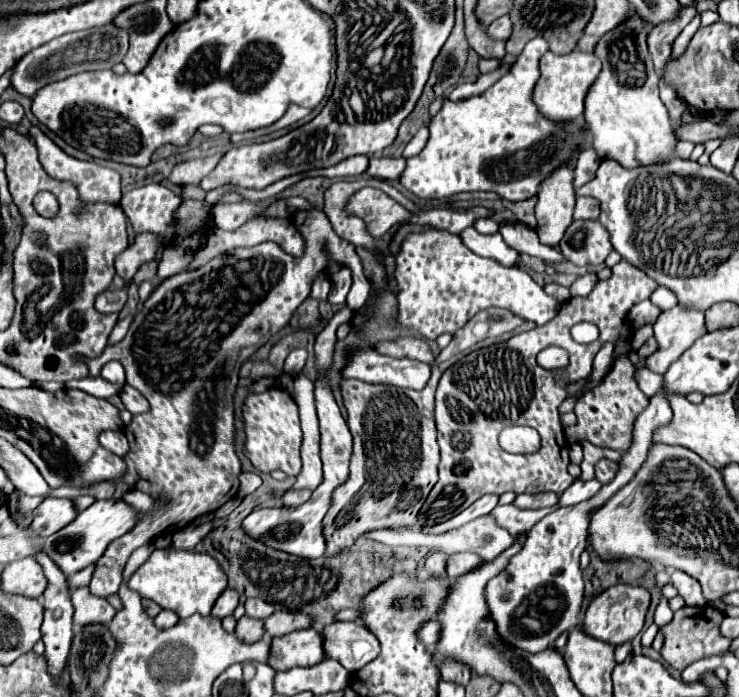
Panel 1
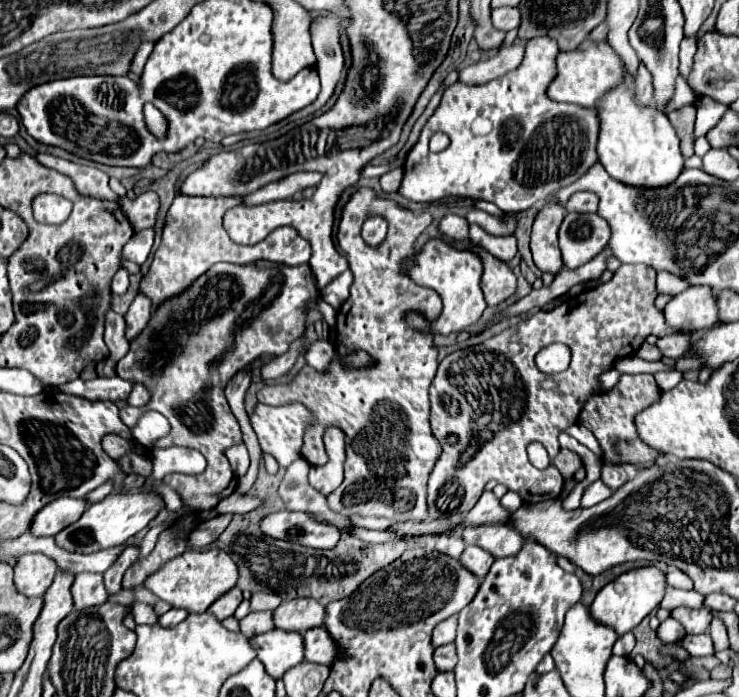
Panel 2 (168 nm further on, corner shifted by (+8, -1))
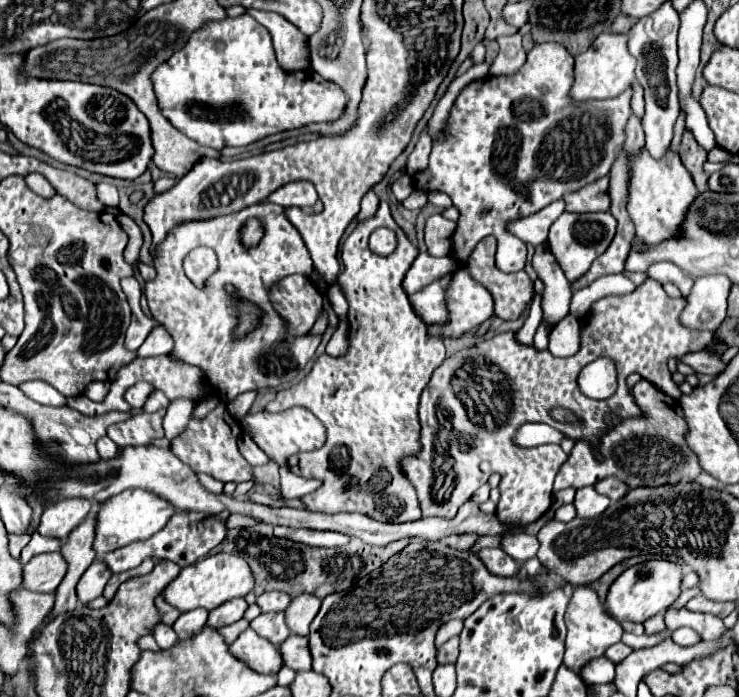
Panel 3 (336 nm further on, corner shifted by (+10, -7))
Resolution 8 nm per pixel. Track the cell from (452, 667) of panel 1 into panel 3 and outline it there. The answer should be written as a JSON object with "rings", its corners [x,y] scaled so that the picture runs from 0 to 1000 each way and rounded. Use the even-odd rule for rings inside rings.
{"rings":[[[620,912],[617,915],[609,915],[604,924],[598,924],[593,930],[593,953],[614,953],[620,944]]]}

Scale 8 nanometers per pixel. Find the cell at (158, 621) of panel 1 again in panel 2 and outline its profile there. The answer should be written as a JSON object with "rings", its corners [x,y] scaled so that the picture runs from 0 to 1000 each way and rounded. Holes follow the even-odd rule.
{"rings":[[[233,872],[233,875],[227,875],[225,881],[219,881],[219,884],[217,884],[217,898],[222,898],[222,901],[233,901],[233,898],[244,895],[254,881],[257,881],[254,875]]]}

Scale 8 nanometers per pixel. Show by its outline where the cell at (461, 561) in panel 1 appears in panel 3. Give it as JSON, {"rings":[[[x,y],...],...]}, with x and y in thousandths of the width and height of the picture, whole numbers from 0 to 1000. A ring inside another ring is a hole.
{"rings":[[[652,786],[644,792],[644,798],[650,798],[650,803],[660,815],[660,821],[666,821],[671,826],[696,826],[704,818],[704,809],[696,806],[677,786]]]}

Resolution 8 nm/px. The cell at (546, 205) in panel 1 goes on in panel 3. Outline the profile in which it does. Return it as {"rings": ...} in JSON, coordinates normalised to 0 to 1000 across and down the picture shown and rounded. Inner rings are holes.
{"rings":[[[742,350],[725,353],[725,362],[720,367],[720,382],[728,399],[736,405],[736,419],[733,419],[736,459],[744,468],[752,468],[752,462],[769,451],[774,428],[774,416],[769,410],[771,405],[766,402],[760,385],[752,379],[752,370],[747,370],[747,359],[742,356]]]}

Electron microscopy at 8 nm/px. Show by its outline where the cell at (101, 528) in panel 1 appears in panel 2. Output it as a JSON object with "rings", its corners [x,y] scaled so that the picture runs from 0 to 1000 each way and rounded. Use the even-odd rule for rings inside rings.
{"rings":[[[189,703],[189,706],[173,706],[173,709],[146,709],[141,717],[122,723],[122,729],[108,740],[106,749],[95,752],[89,760],[76,766],[78,783],[84,783],[92,792],[106,795],[122,795],[133,792],[135,786],[149,786],[168,780],[173,772],[184,769],[189,760],[195,760],[222,729],[222,717],[214,709]]]}

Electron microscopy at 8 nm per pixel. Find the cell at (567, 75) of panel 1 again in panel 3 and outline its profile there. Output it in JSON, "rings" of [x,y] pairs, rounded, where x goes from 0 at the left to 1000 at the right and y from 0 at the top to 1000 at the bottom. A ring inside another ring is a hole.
{"rings":[[[815,46],[801,66],[779,80],[777,86],[777,121],[771,126],[774,143],[817,143],[817,141],[831,141],[839,132],[850,129],[858,118],[858,98],[861,98],[861,83],[853,80],[847,69],[847,49],[825,49]]]}

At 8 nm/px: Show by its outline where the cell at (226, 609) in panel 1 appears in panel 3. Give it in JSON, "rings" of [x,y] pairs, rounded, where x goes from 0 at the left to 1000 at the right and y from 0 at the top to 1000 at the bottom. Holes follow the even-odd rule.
{"rings":[[[330,858],[311,861],[309,867],[300,867],[298,872],[287,875],[281,881],[281,895],[290,898],[290,901],[300,901],[306,895],[314,895],[314,892],[319,892],[319,890],[325,890],[330,884],[333,872],[336,872],[336,867],[330,864]]]}

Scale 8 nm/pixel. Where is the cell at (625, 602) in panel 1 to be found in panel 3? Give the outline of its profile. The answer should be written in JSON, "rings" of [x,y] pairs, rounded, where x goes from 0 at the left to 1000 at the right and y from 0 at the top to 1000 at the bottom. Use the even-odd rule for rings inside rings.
{"rings":[[[877,803],[844,818],[823,846],[820,878],[836,892],[874,892],[890,878],[901,875],[920,855],[923,815],[901,803]]]}

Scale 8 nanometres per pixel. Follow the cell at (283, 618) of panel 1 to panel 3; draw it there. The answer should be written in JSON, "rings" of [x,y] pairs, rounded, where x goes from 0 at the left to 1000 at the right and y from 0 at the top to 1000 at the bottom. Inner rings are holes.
{"rings":[[[425,852],[401,855],[387,872],[387,895],[395,910],[417,912],[417,898],[433,875],[433,861]]]}

